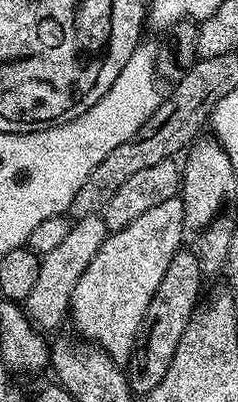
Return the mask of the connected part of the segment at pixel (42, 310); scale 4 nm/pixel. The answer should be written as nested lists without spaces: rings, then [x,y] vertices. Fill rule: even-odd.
[[[102,216],[82,217],[72,224],[63,243],[58,244],[53,251],[42,254],[37,283],[33,286],[33,291],[29,291],[25,302],[27,318],[36,329],[48,331],[47,329],[55,329],[62,321],[68,320],[73,287],[77,285],[77,279],[81,279],[85,267],[93,263],[93,255],[101,251],[101,243],[105,243],[108,232]]]

